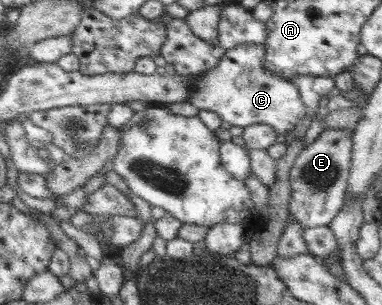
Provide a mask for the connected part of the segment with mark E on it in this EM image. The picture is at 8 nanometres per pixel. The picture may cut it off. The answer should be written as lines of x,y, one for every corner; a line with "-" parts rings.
326,128
305,148
301,148
289,171
290,199
287,212
303,228
327,226
343,206
346,178
350,169
351,133
345,129

